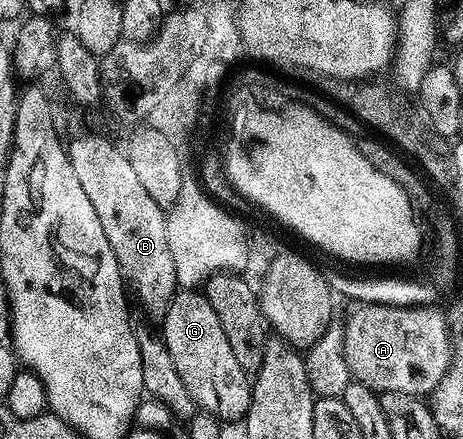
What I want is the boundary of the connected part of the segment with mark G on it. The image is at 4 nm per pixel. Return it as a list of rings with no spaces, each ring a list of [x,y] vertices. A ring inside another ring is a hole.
[[[182,289],[168,305],[166,314],[161,316],[162,331],[160,338],[172,353],[176,373],[190,390],[190,398],[201,410],[211,411],[223,421],[238,421],[250,409],[252,390],[248,372],[236,361],[228,337],[220,326],[216,309],[206,300],[205,294],[198,289]]]

